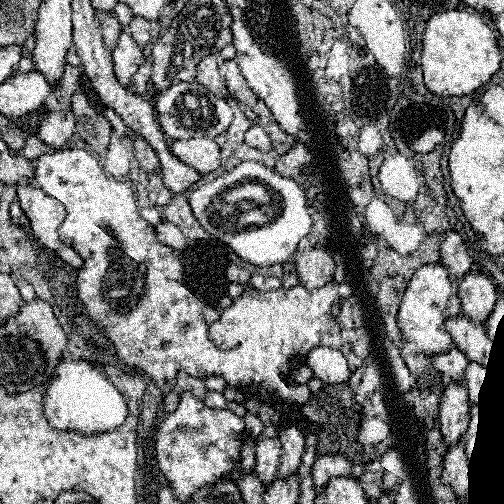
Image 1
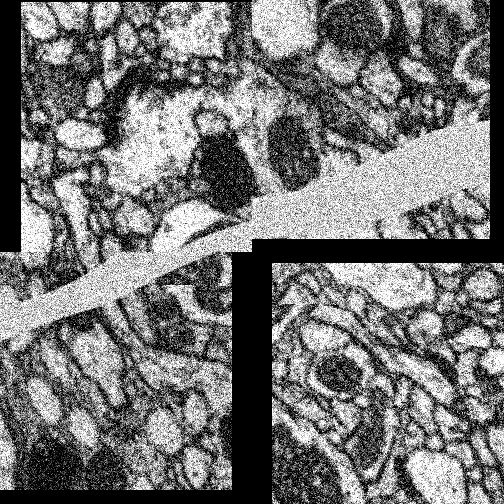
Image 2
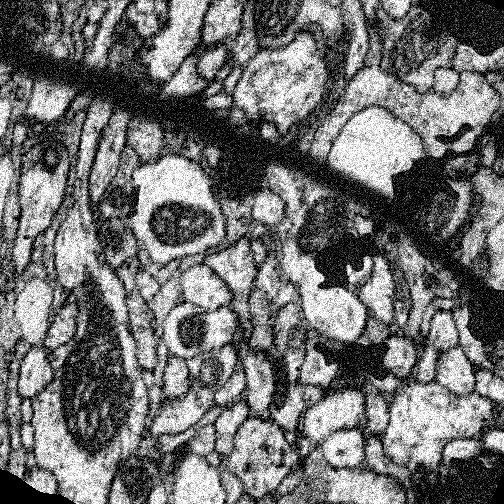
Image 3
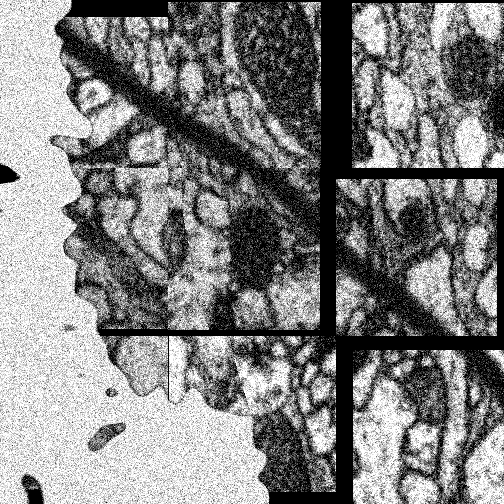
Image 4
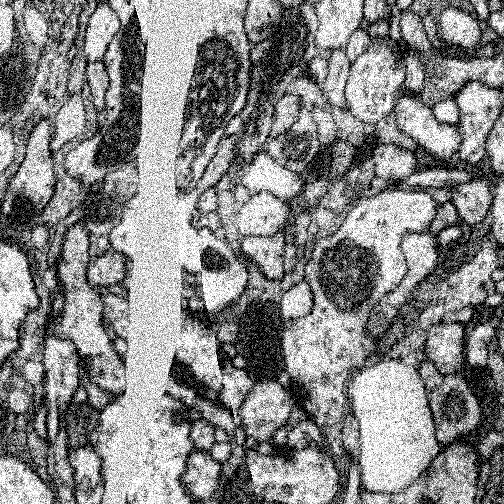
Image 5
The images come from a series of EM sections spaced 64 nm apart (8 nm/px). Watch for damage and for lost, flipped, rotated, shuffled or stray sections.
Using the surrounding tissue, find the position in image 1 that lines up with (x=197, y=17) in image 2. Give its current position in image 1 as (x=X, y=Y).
(x=192, y=444)

